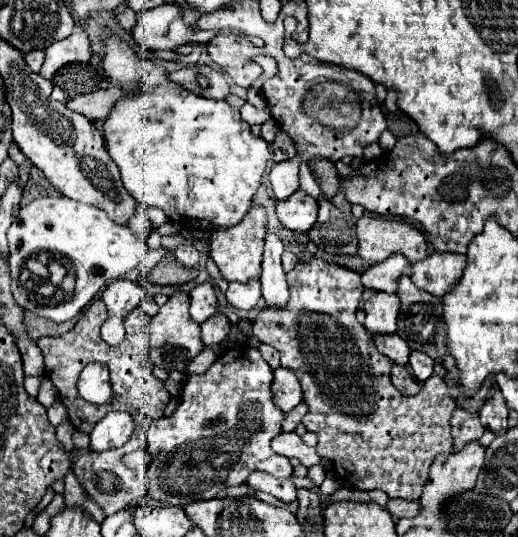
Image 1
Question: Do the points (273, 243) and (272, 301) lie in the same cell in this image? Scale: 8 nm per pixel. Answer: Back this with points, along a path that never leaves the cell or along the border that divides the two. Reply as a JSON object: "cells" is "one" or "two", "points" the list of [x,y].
{"cells":"one","points":[[267,252]]}

